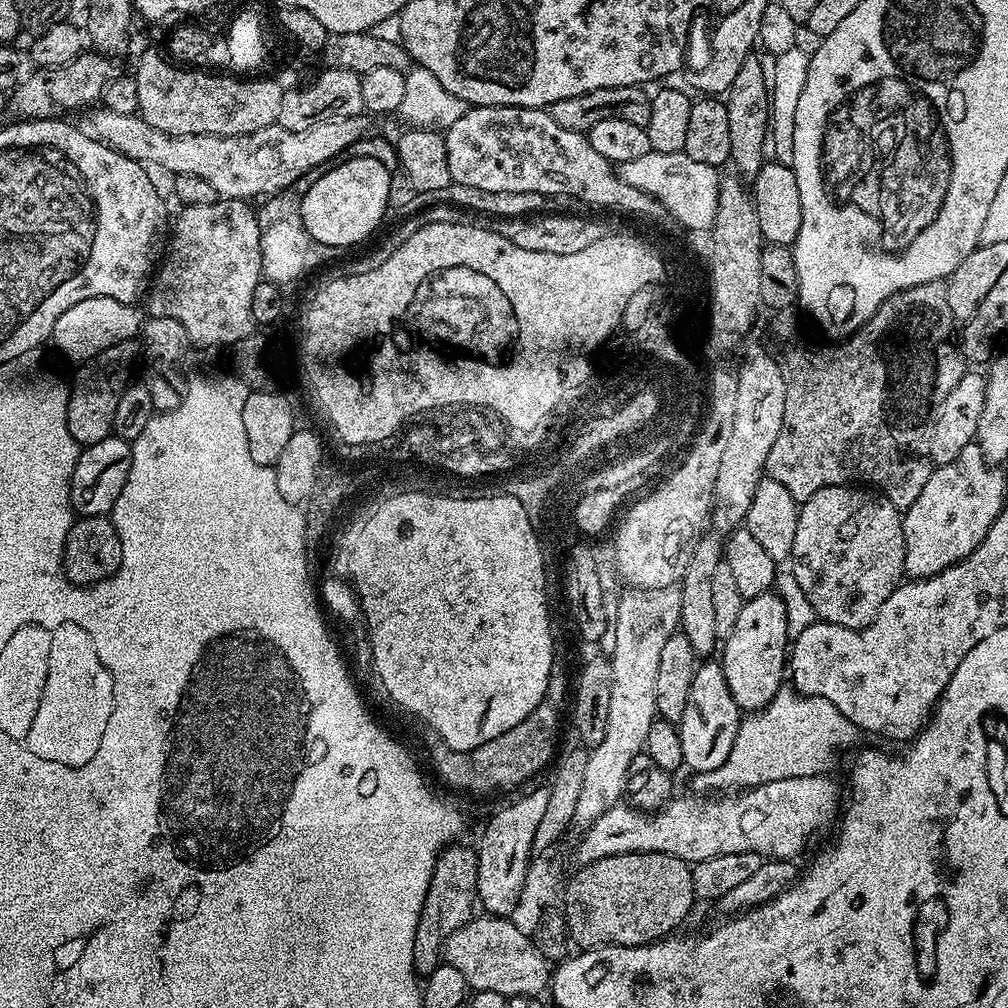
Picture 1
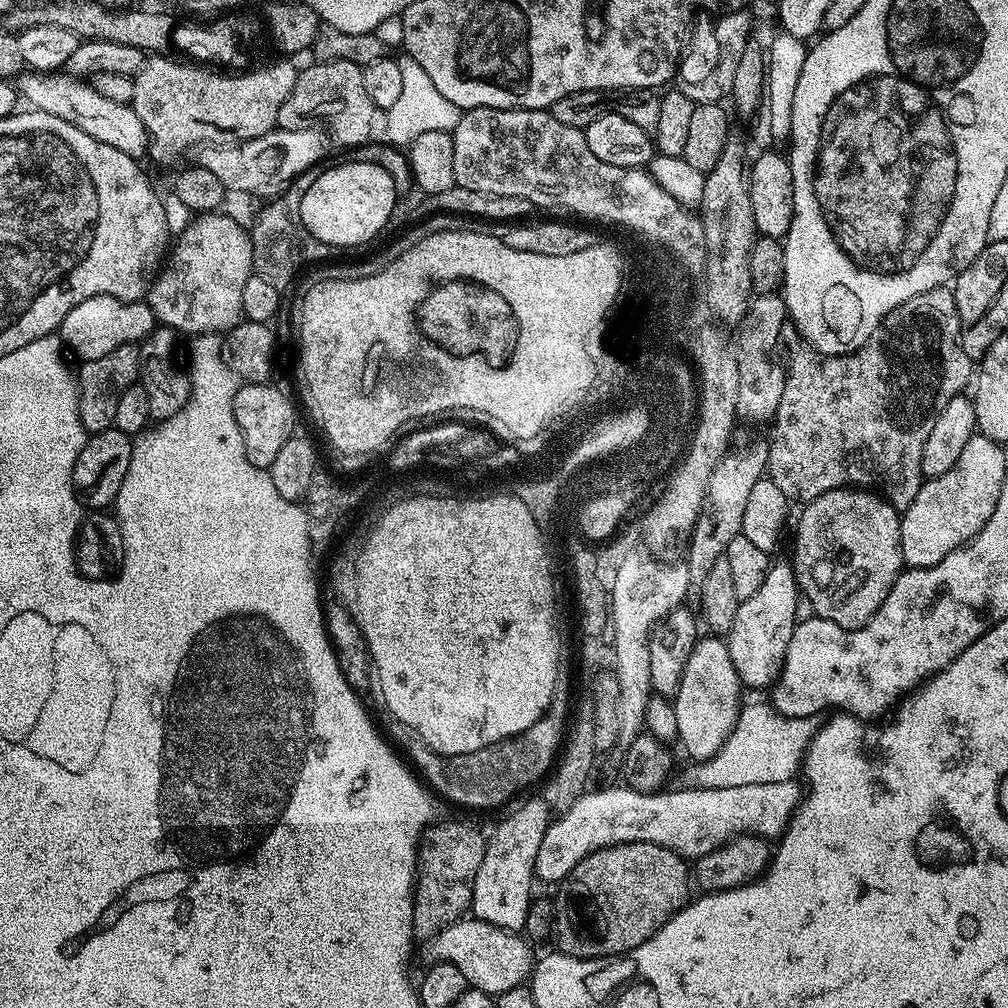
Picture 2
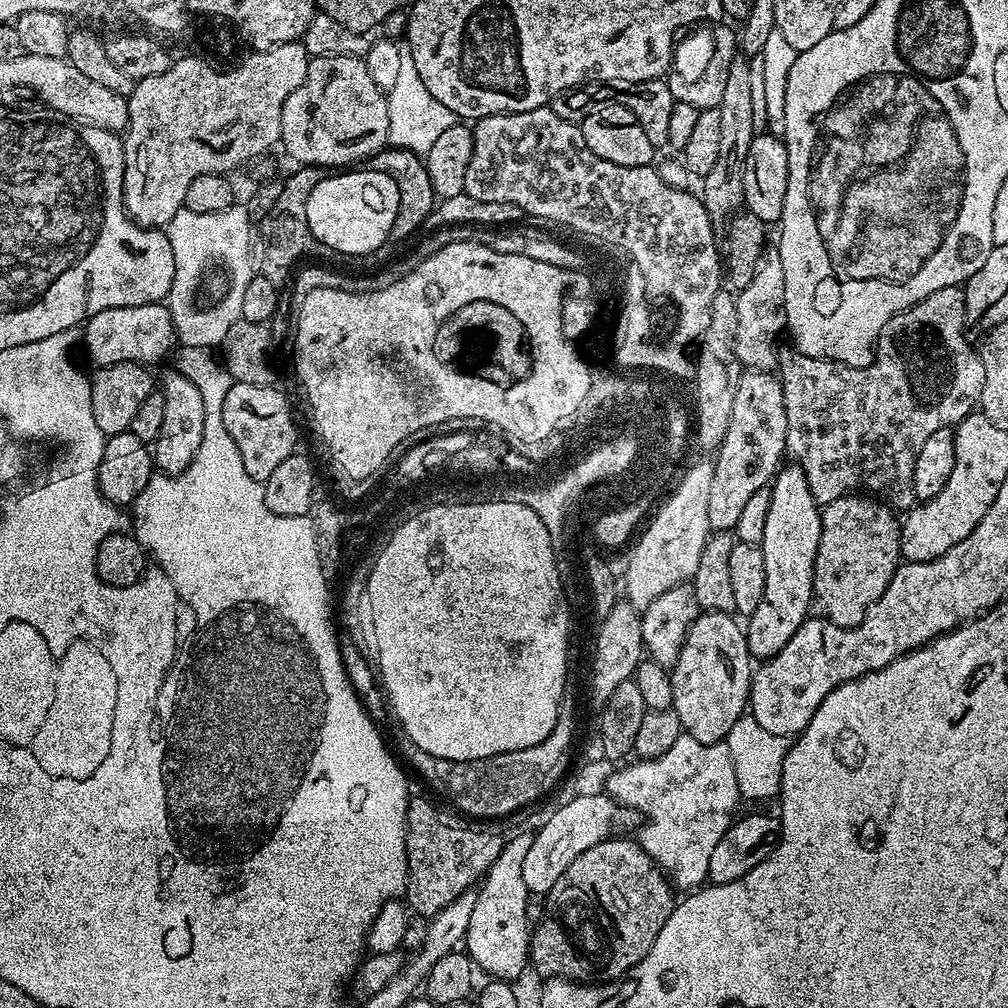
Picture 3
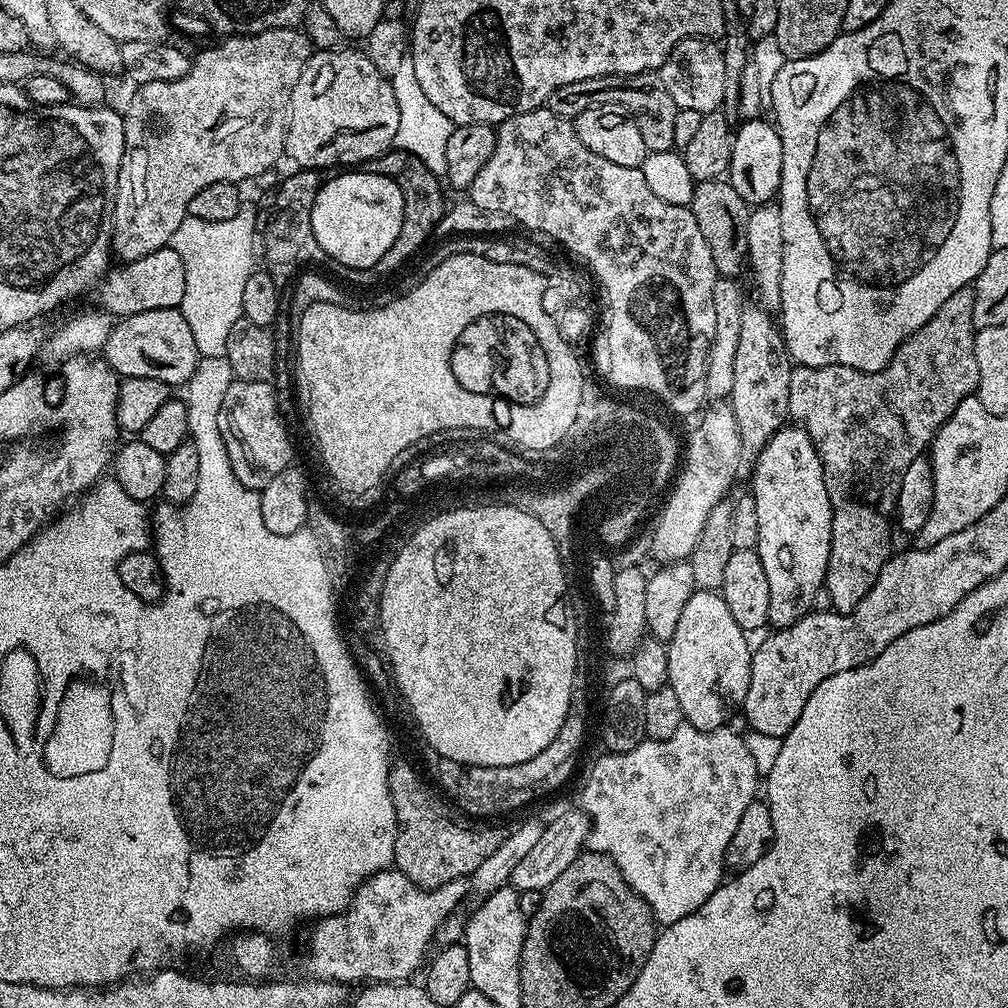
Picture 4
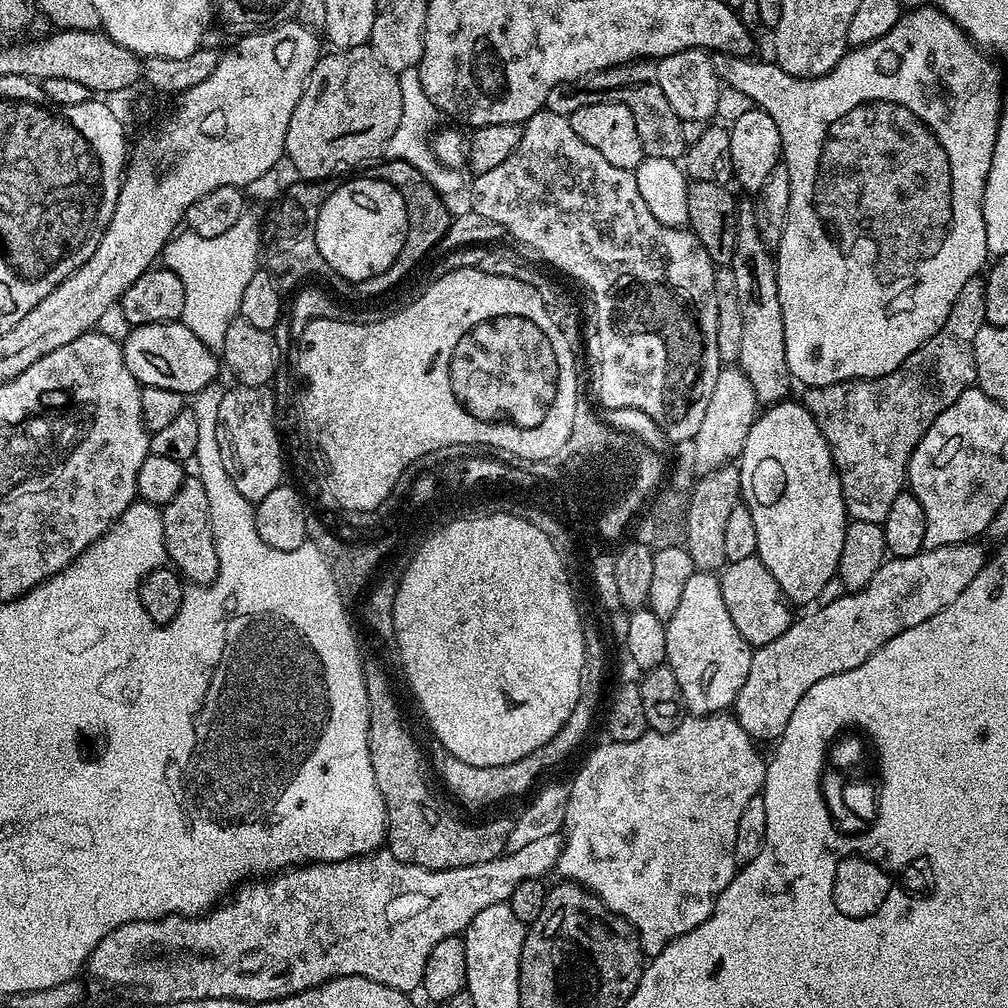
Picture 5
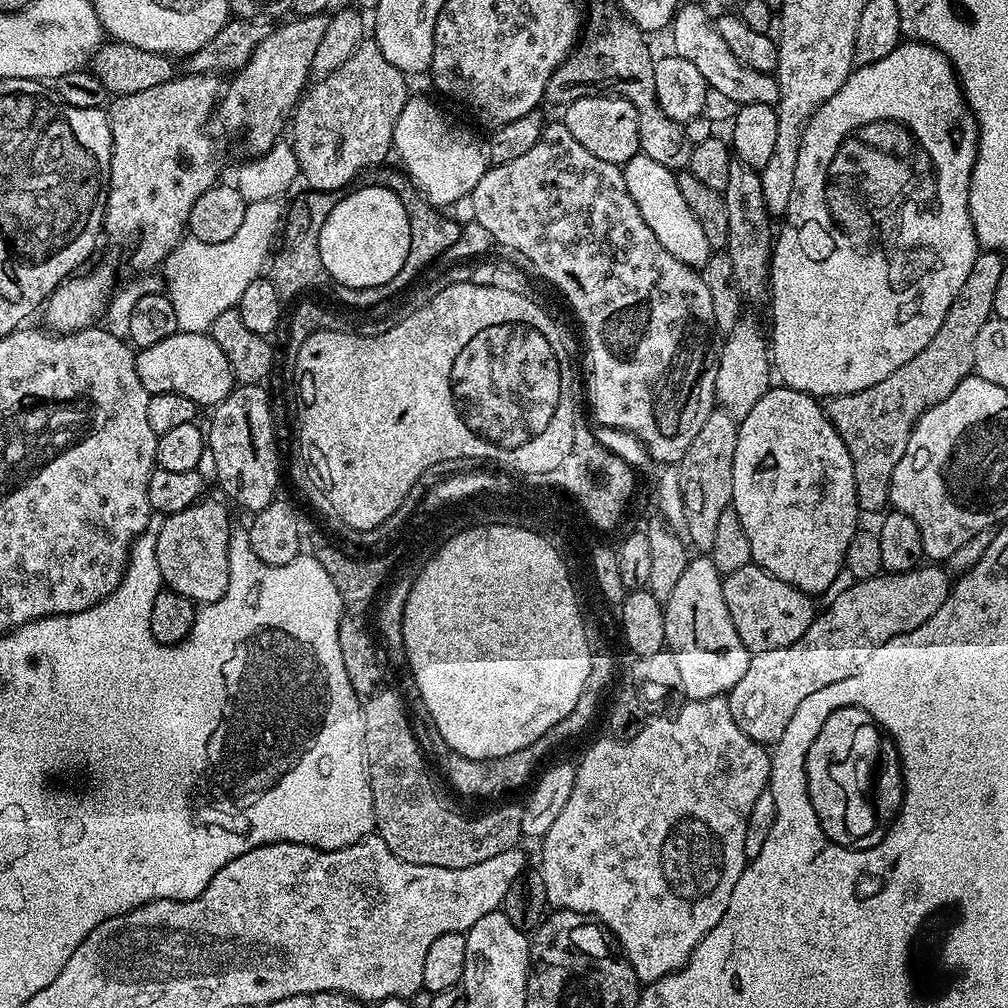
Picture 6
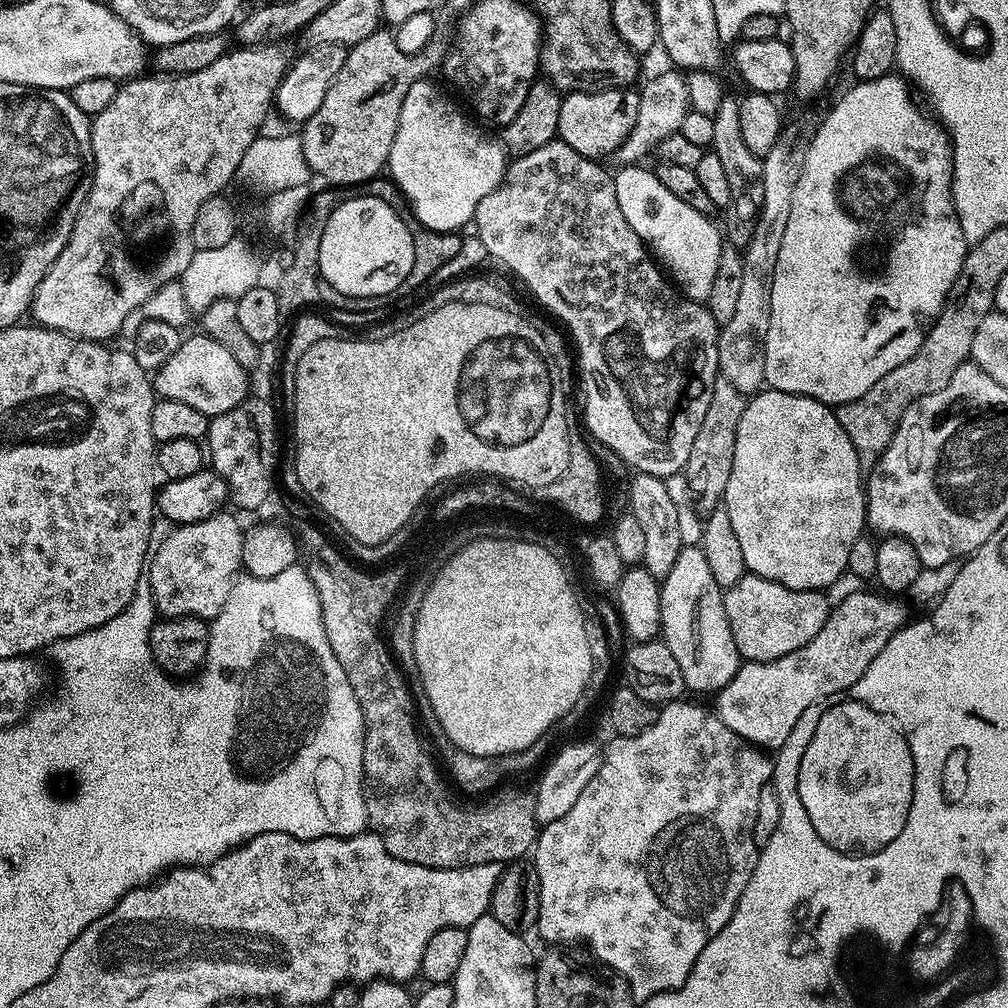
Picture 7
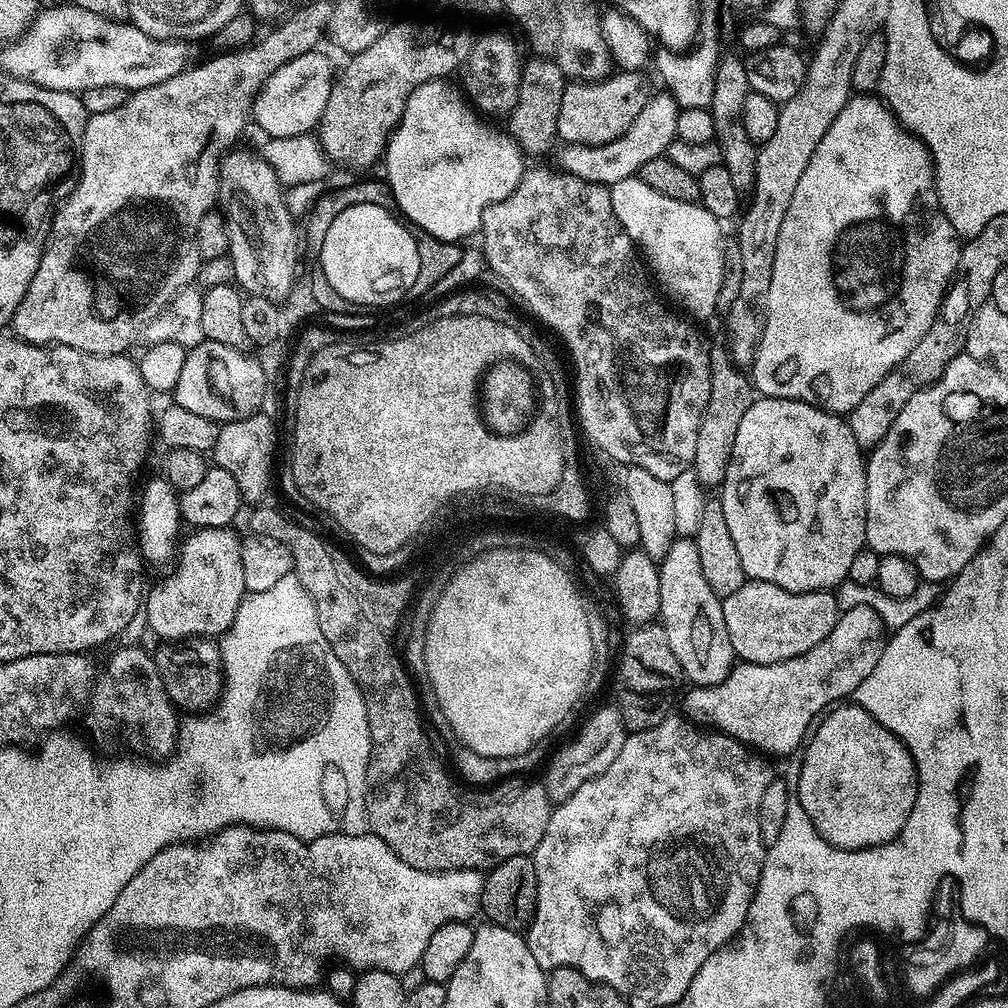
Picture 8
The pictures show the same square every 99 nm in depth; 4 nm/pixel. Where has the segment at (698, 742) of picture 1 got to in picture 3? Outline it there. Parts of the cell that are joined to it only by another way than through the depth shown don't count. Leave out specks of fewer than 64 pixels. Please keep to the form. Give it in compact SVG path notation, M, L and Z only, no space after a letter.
M701 611L686 634L686 642L682 646L682 654L678 654L670 671L674 698L671 709L678 714L681 729L687 735L698 738L703 744L719 744L730 734L730 728L745 715L749 707L748 695L752 693L753 657L748 655L748 637L745 629L732 621L727 612Z

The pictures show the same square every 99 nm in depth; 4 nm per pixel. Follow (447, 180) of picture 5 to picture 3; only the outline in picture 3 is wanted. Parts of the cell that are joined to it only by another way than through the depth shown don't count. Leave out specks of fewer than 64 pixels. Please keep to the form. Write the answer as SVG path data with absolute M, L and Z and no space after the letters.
M400 39L397 44L398 54L401 55L400 72L397 73L397 81L394 82L394 86L386 94L389 111L388 141L391 147L408 149L416 155L422 156L428 152L435 139L456 122L456 117L426 90L422 78L418 77L417 66L414 65L414 58L407 39Z

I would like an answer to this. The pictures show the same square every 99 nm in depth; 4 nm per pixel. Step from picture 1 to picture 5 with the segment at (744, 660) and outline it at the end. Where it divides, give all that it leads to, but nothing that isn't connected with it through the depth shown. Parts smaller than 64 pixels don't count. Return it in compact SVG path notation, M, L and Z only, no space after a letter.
M792 398L765 407L750 426L750 434L746 434L738 467L742 503L750 510L754 530L758 534L756 555L766 570L774 574L774 582L778 582L785 600L793 605L811 605L818 598L818 590L822 590L826 582L837 579L842 542L845 541L850 517L842 498L840 476L836 472L830 446L826 438L822 438L822 430L818 430L818 422L814 422L810 410L806 410L803 403L796 401L795 404Z

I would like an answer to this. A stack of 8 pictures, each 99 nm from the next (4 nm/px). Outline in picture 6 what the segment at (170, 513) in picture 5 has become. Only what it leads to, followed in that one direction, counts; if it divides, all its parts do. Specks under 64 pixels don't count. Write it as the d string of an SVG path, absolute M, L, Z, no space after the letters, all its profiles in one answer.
M201 498L196 503L186 506L186 510L178 510L178 514L163 517L160 520L160 528L155 532L161 581L171 591L182 594L197 606L218 602L218 598L222 598L226 594L228 575L230 574L228 551L230 550L230 538L234 531L234 525L228 521L229 505L227 503L224 503L225 505L219 504L216 500L208 499Z

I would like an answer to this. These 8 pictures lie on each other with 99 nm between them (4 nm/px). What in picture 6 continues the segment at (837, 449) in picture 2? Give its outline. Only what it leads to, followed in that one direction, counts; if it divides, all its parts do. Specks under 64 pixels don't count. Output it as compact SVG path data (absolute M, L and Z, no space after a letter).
M981 251L976 257L974 266L970 266L970 275L966 277L966 283L962 290L958 290L958 298L950 302L950 310L942 322L942 330L926 342L926 347L906 366L898 366L894 374L882 378L882 382L874 382L866 390L858 390L854 394L838 394L827 397L822 407L826 418L838 430L842 442L846 442L846 450L850 450L850 458L854 462L854 482L856 483L856 501L860 503L861 513L876 512L880 507L888 504L888 483L894 474L894 466L898 466L902 454L906 454L906 442L910 442L912 427L930 410L930 406L938 406L942 398L950 398L950 393L958 382L974 372L974 342L978 342L978 330L986 326L986 322L993 319L994 313L994 289L998 286L998 277L1006 266L1006 260L999 252Z

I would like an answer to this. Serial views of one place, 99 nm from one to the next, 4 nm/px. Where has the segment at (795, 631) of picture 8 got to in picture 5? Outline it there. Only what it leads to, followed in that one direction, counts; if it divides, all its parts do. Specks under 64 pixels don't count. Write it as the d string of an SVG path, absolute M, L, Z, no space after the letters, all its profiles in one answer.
M759 556L725 563L719 577L722 602L726 602L726 611L730 614L738 634L742 634L742 638L751 644L753 649L766 646L774 642L774 638L786 634L794 619L794 613L791 612L793 609L789 601L784 599L784 592L778 586L778 582L774 582L774 574L766 570Z

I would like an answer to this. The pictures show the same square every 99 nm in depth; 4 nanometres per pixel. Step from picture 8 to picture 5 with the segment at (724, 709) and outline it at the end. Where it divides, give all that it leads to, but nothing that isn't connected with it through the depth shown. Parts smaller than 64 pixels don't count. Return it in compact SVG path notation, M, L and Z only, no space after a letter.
M980 542L938 546L913 556L892 556L885 559L864 588L841 594L830 606L816 608L801 620L793 619L786 634L752 653L750 674L746 674L734 705L742 730L757 742L779 740L790 714L794 714L794 706L814 682L862 666L890 638L910 630L910 626L919 626L926 618L934 618L938 610L946 610L974 582L985 559L986 551Z

